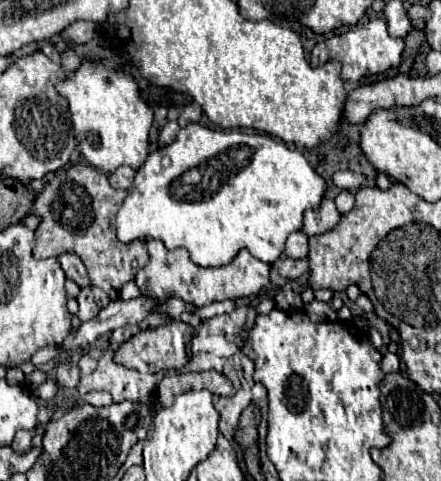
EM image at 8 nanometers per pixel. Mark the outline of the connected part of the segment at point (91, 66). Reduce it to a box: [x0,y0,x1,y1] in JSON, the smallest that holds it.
[55,60,154,174]

